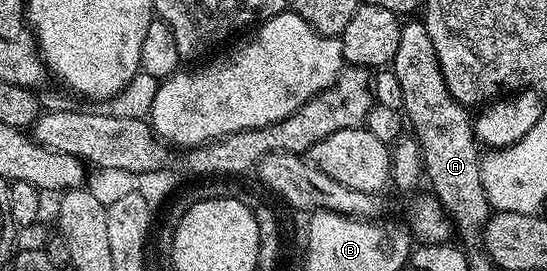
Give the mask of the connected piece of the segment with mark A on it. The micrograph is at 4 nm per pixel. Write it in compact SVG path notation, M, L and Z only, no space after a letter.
M422 21L405 22L401 26L398 37L398 53L394 53L390 69L394 73L394 77L398 77L399 83L402 84L403 114L410 124L411 134L420 146L422 171L426 176L426 183L428 179L429 185L432 186L429 187L431 194L436 196L437 201L448 212L458 235L461 235L468 243L479 244L490 214L488 198L482 189L482 173L480 172L482 147L476 137L473 116L471 114L468 116L469 108L453 97L442 77L440 62L434 53L434 41L430 41L430 33Z

